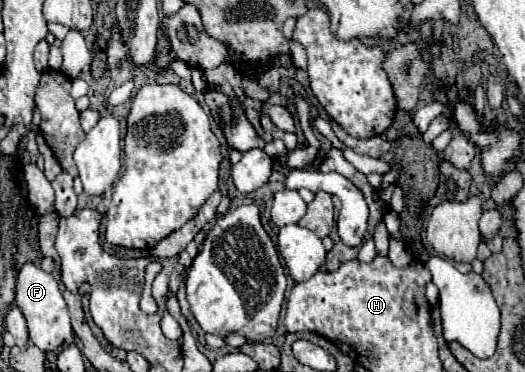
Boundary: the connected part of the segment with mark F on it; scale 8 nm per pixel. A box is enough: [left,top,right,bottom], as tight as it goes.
[16,262,74,352]

